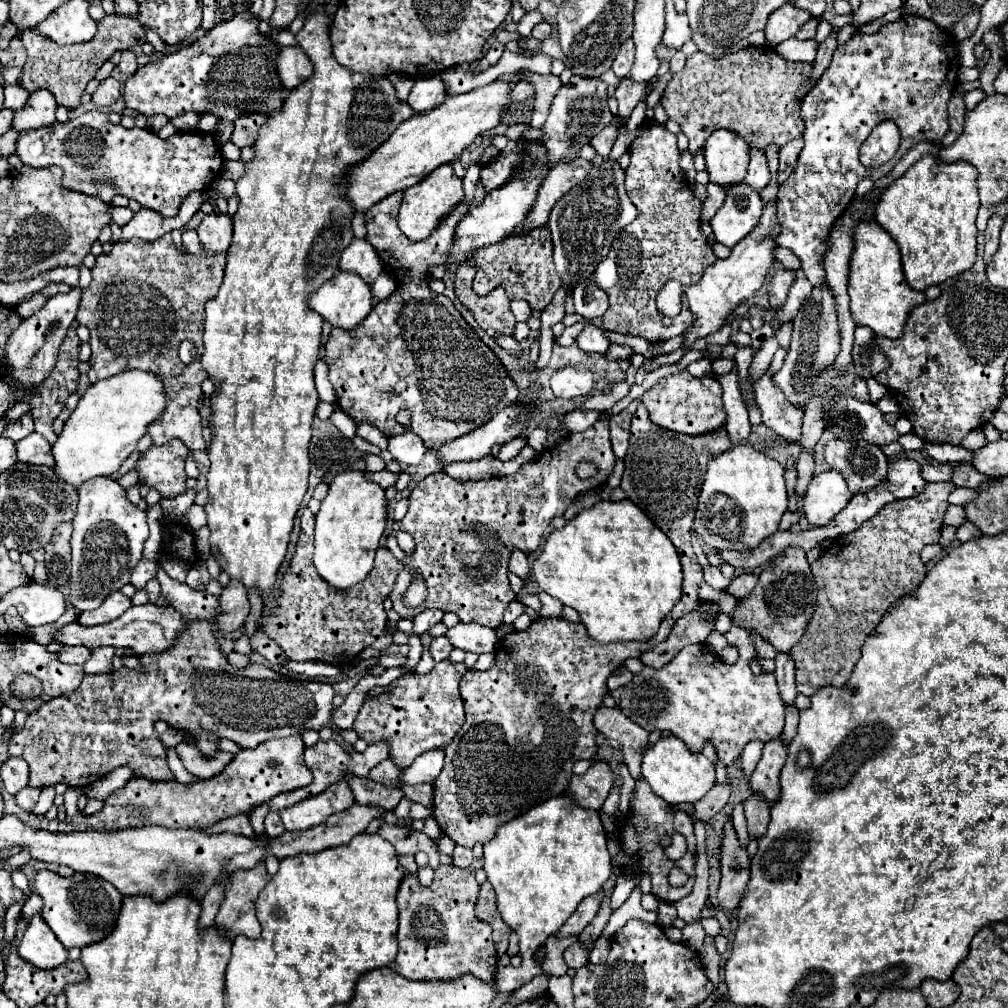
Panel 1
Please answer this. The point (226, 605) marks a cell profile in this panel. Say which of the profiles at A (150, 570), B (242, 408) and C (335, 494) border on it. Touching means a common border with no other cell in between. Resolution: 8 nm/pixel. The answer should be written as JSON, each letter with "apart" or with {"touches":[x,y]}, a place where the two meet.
{"A":"apart","B":{"touches":[241,581]},"C":"apart"}

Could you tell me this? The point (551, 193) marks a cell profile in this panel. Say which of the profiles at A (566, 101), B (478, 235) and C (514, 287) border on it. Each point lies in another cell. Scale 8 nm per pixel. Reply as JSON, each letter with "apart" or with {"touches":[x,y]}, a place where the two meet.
{"A":{"touches":[564,162]},"B":{"touches":[532,202]},"C":{"touches":[529,232]}}

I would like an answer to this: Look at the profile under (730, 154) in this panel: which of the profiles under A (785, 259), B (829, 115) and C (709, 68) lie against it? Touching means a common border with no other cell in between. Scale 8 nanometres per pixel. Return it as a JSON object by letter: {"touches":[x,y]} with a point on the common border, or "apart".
{"A":"apart","B":"apart","C":{"touches":[729,131]}}

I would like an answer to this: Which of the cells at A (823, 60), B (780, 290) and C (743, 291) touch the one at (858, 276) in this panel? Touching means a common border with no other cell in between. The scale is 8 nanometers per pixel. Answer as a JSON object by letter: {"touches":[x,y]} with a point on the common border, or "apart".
{"A":"apart","B":"apart","C":"apart"}

